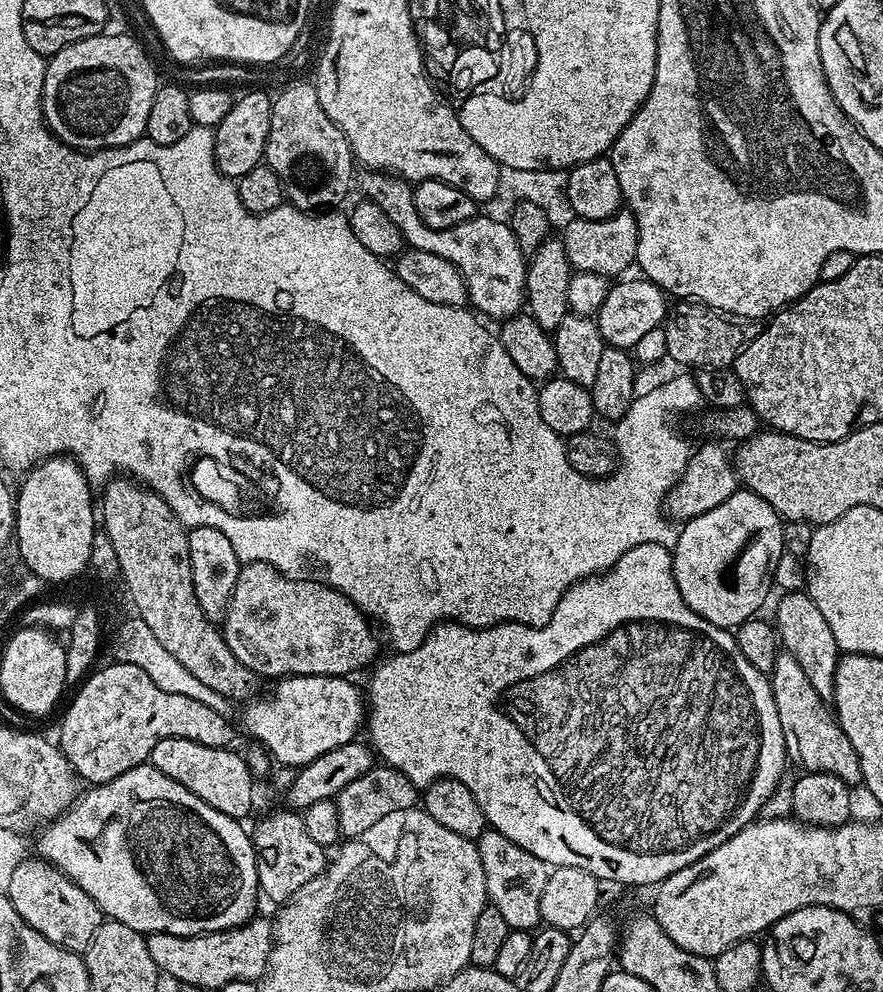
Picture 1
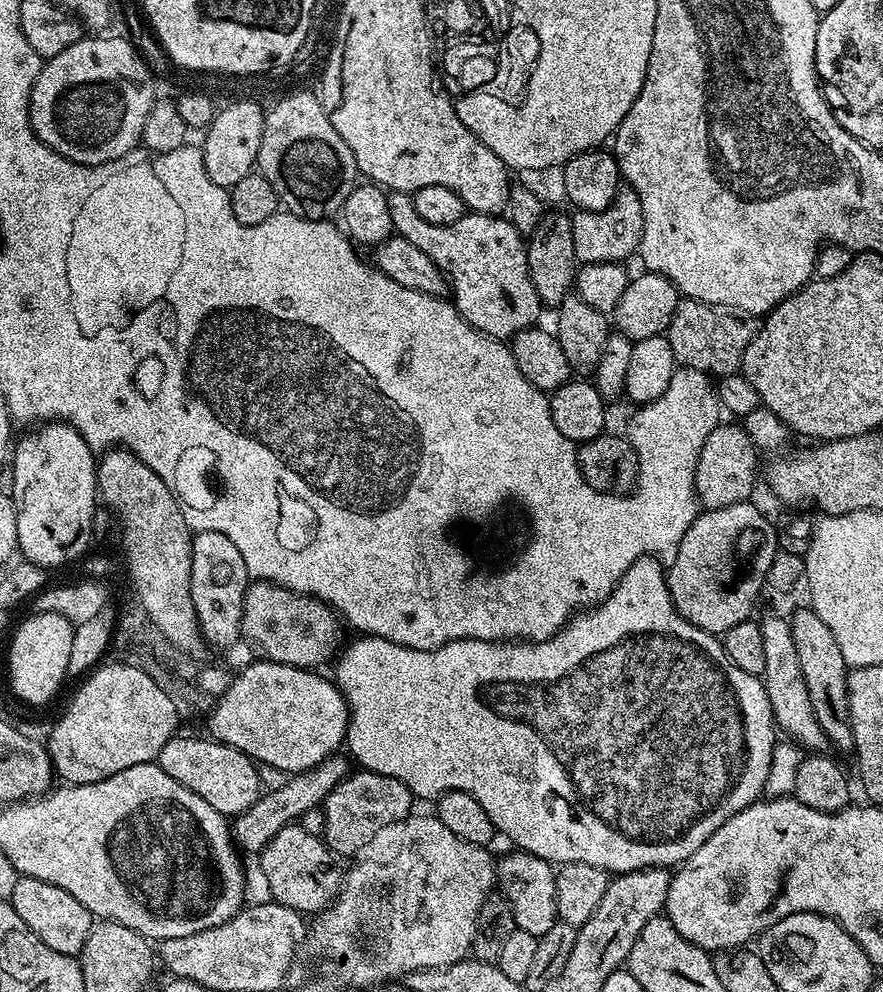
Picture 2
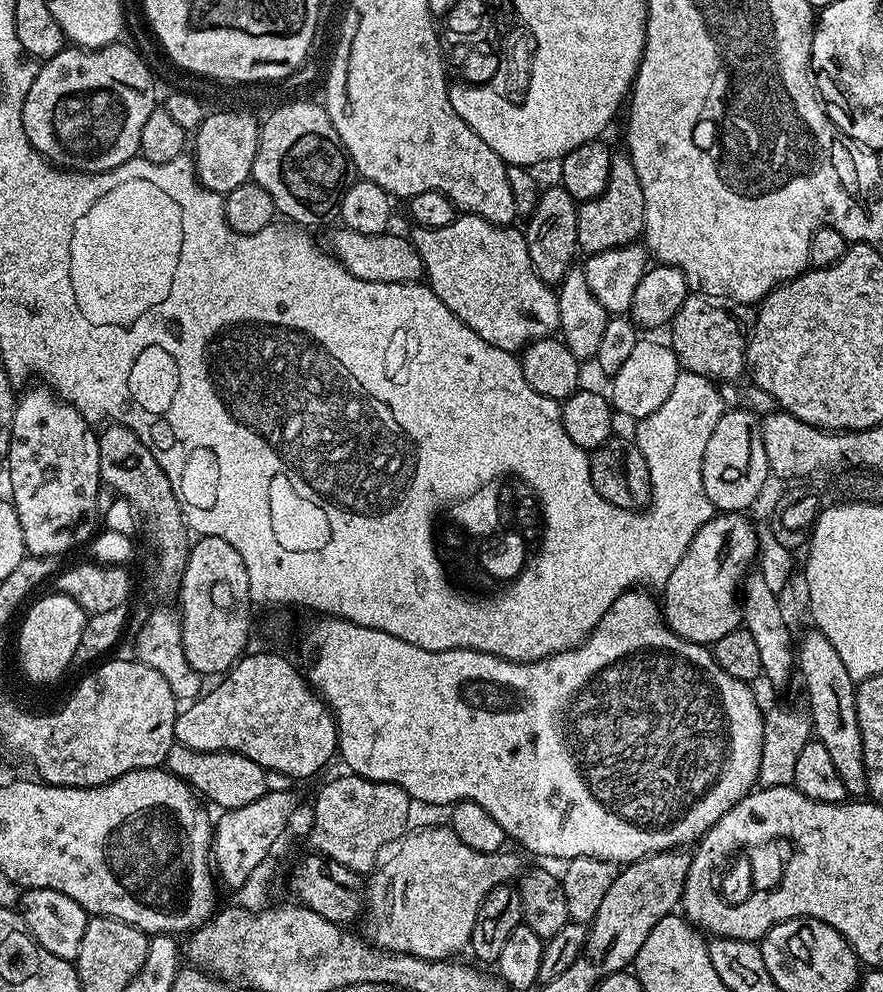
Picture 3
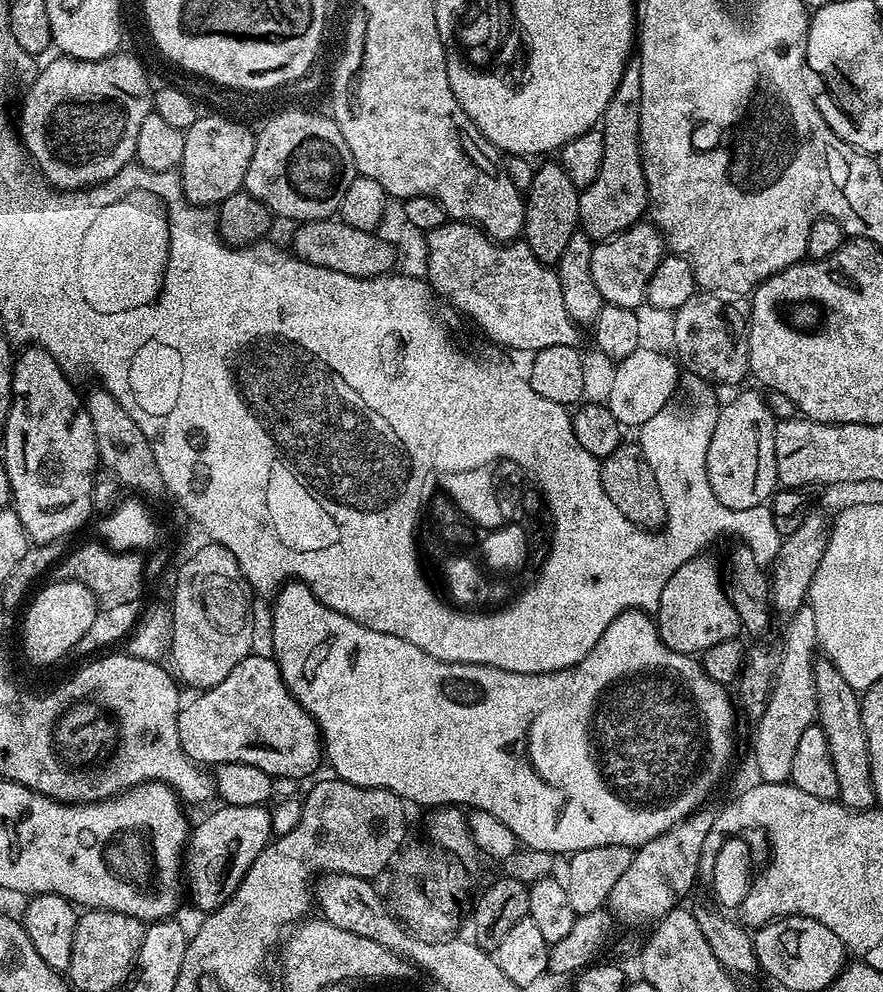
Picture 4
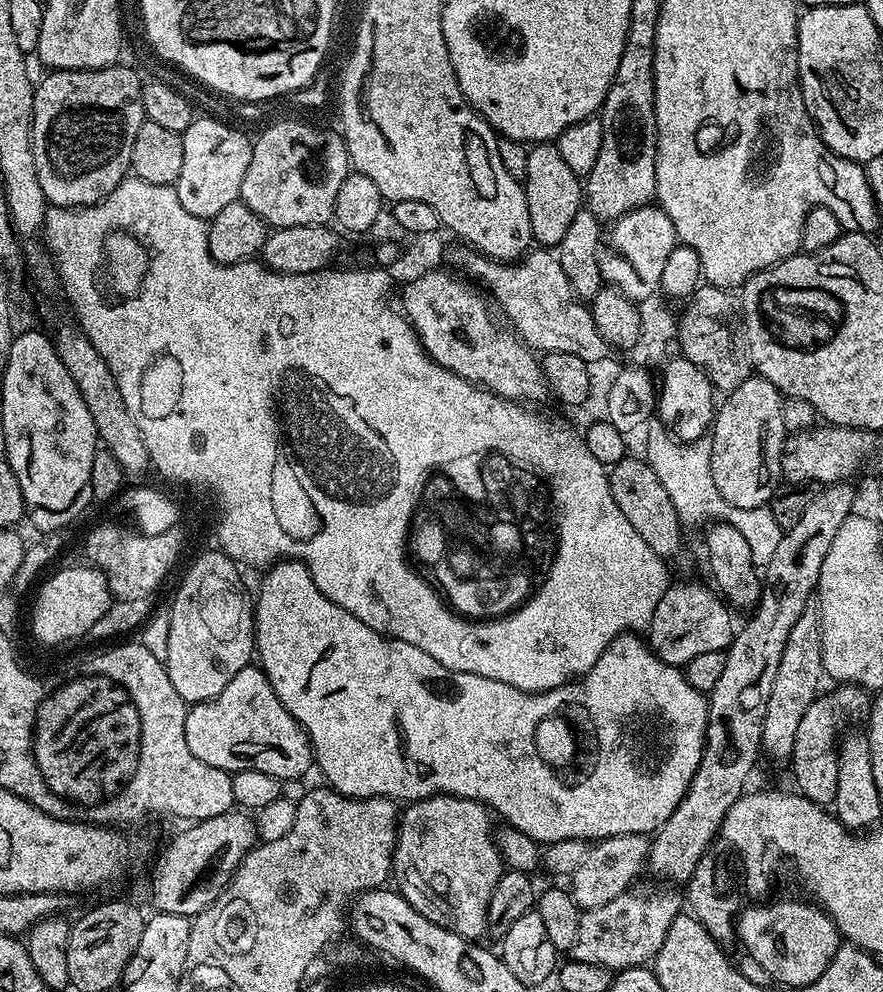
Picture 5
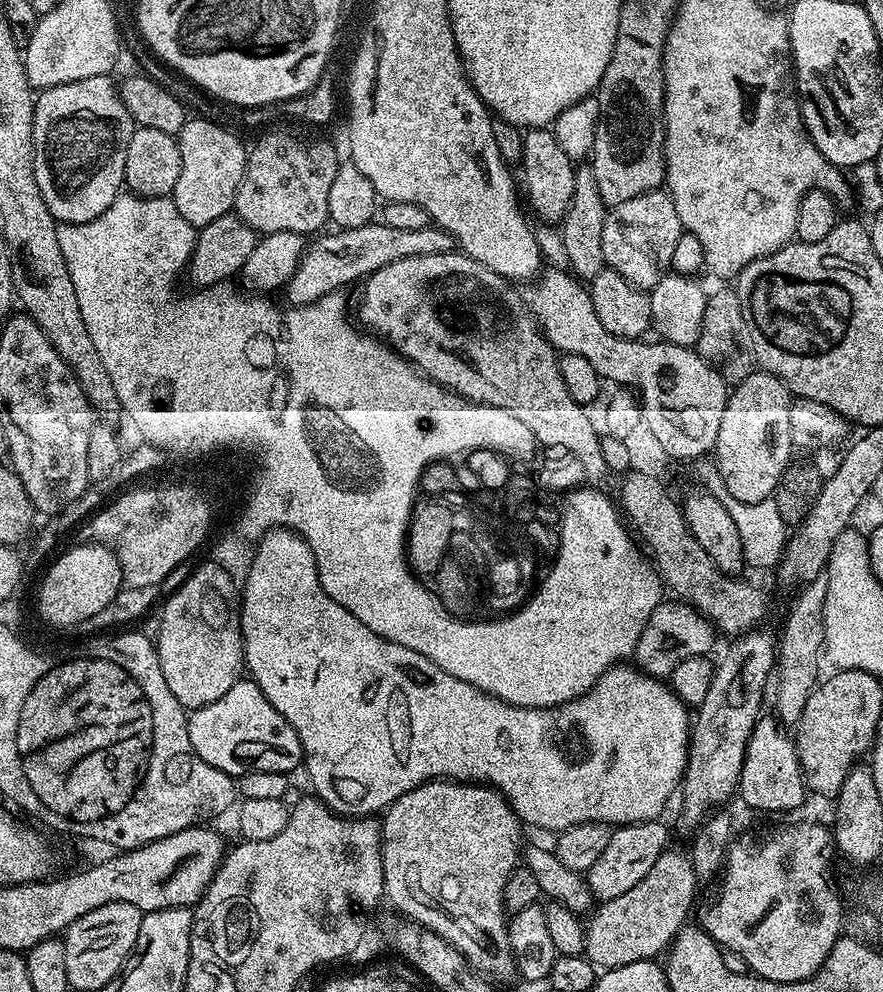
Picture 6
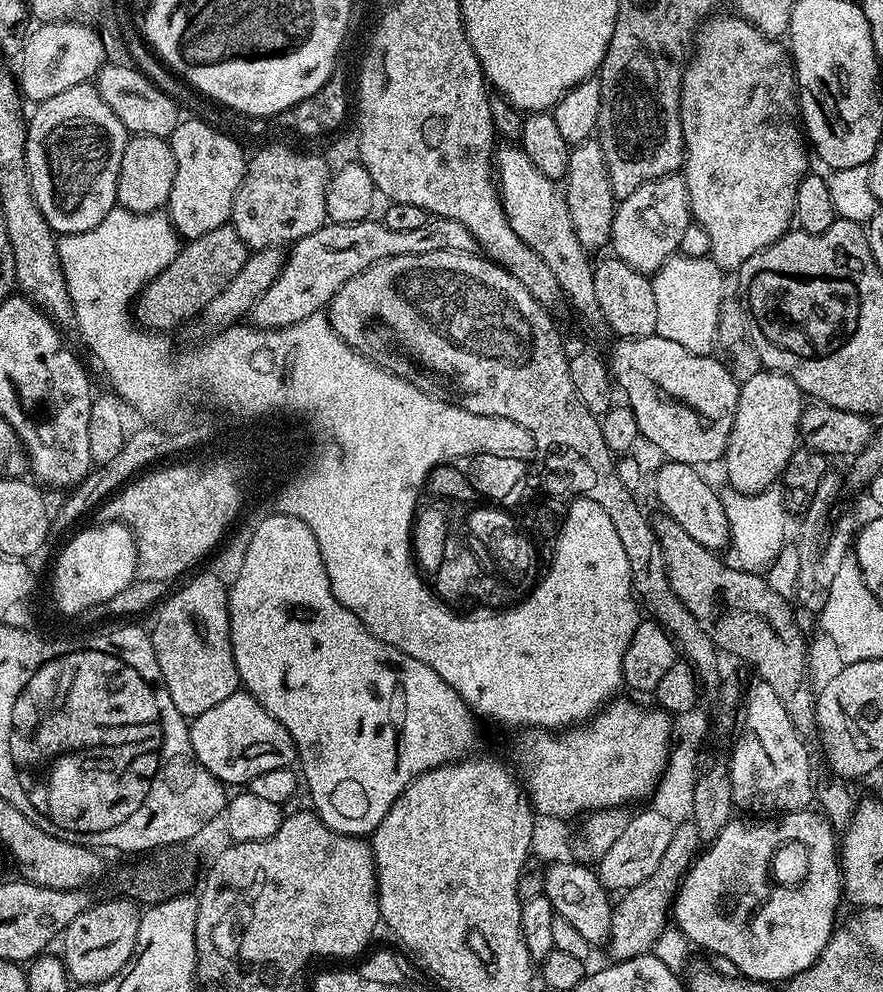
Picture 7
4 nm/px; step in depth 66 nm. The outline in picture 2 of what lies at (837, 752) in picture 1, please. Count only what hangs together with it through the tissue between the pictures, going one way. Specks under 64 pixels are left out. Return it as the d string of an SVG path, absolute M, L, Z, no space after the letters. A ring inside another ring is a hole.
M768 616L759 623L762 643L765 647L766 670L763 674L764 689L770 698L772 716L776 727L789 741L812 754L820 754L829 747L826 734L818 724L814 706L810 706L810 693L806 690L806 678L802 678L802 666L798 662L791 623L784 617Z

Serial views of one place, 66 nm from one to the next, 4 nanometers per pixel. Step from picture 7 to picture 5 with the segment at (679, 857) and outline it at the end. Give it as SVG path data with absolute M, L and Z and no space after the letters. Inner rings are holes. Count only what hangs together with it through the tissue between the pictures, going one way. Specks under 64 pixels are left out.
M638 889L623 892L614 902L606 902L606 906L581 911L578 934L570 949L571 959L609 970L643 967L655 959L672 921L681 915L684 899L677 889Z

